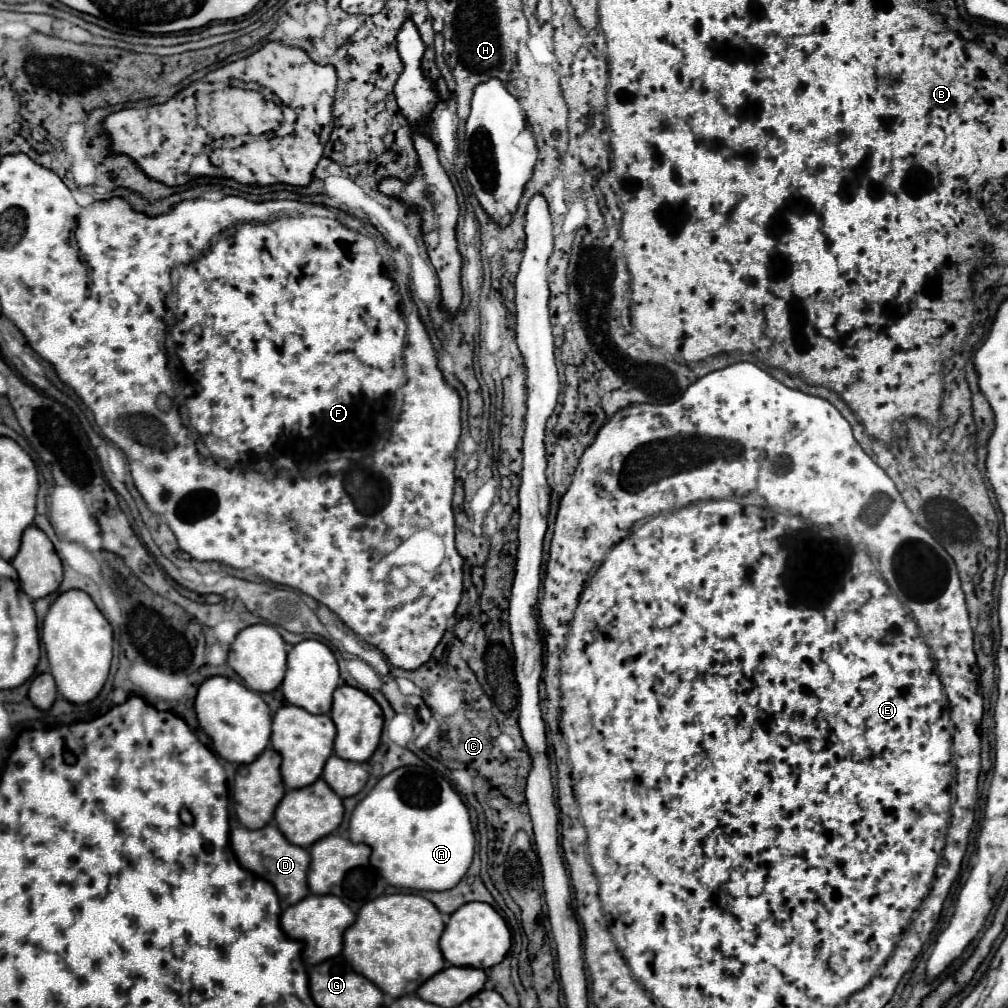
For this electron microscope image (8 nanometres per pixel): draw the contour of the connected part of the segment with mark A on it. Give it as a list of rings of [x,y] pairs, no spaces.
[[[399,767],[379,779],[355,807],[349,839],[373,849],[371,865],[393,887],[417,891],[447,891],[467,873],[475,835],[469,811],[449,781],[431,767]]]

